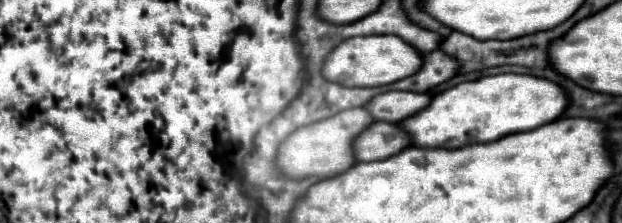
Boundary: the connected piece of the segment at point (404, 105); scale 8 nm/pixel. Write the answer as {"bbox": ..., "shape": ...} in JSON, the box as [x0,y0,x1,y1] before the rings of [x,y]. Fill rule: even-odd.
{"bbox":[364,92,430,124],"shape":[[[384,92],[384,94],[374,96],[370,102],[366,102],[364,110],[374,120],[398,124],[398,120],[404,120],[406,116],[412,116],[414,112],[422,110],[428,102],[430,102],[428,94],[418,94],[418,92]]]}

